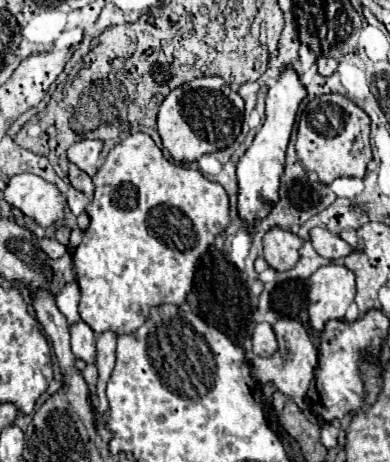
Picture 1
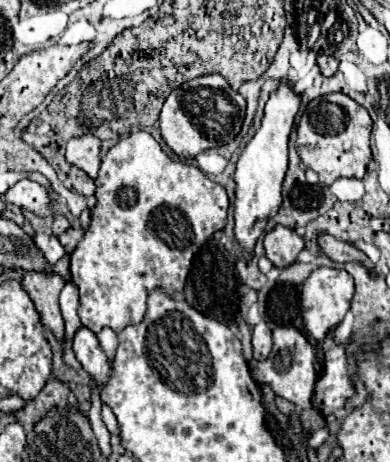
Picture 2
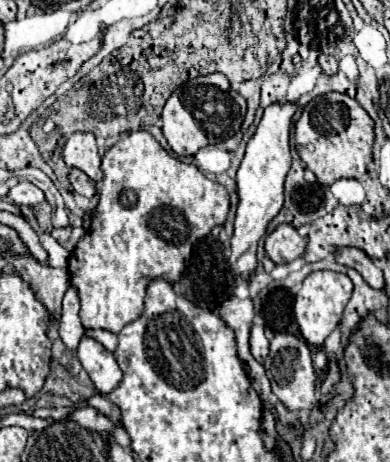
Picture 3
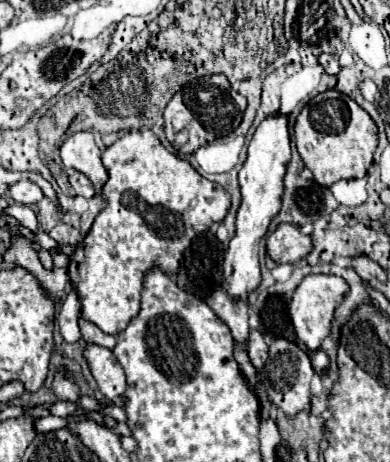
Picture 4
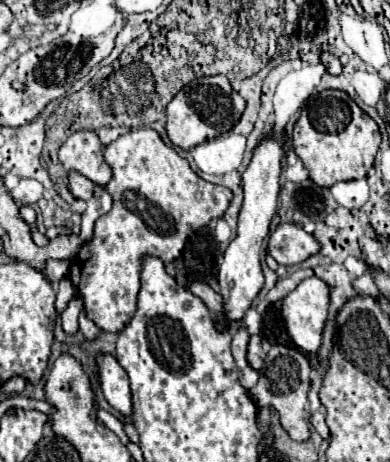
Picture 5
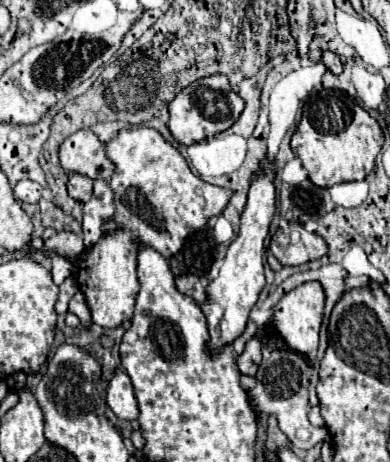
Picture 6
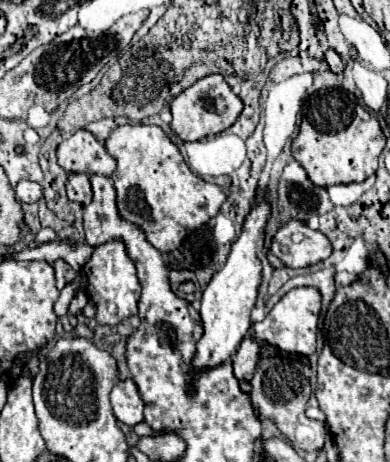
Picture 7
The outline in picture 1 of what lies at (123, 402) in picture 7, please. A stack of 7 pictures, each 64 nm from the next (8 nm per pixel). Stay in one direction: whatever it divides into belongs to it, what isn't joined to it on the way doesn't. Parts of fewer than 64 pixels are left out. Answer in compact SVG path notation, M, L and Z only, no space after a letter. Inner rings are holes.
M82 320L70 324L70 344L76 358L82 358L86 364L96 360L96 336L92 328Z

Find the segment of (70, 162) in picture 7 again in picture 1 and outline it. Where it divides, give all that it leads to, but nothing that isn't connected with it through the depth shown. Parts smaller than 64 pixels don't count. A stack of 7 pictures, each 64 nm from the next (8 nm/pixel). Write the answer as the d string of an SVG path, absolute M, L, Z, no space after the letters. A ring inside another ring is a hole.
M82 140L82 142L76 142L76 144L70 146L68 160L74 162L88 176L94 176L98 172L100 150L102 150L102 142L100 140Z

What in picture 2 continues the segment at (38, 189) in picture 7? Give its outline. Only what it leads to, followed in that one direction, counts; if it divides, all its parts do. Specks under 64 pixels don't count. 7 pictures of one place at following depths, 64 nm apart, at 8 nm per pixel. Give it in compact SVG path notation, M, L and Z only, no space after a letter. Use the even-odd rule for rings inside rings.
M22 178L12 188L8 188L8 192L4 194L4 200L20 206L22 210L34 212L40 218L46 218L52 214L52 198L48 188L30 178Z

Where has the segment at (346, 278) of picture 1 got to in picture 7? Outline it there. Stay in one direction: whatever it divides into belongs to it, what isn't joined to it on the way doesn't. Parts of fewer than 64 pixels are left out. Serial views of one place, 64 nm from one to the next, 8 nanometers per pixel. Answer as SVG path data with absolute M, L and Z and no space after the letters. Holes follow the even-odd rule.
M308 286L294 288L280 298L280 302L268 312L268 316L262 322L252 324L252 334L254 338L266 340L284 352L310 356L316 352L316 330L318 330L320 306L322 306L322 300L316 288L308 288Z

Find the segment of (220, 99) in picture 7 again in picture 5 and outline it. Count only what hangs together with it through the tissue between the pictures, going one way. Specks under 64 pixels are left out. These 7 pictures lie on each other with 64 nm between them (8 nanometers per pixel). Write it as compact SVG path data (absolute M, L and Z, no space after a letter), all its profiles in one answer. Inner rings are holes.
M204 76L186 84L166 108L166 132L174 146L188 150L228 132L244 112L244 98L232 90L226 76Z

